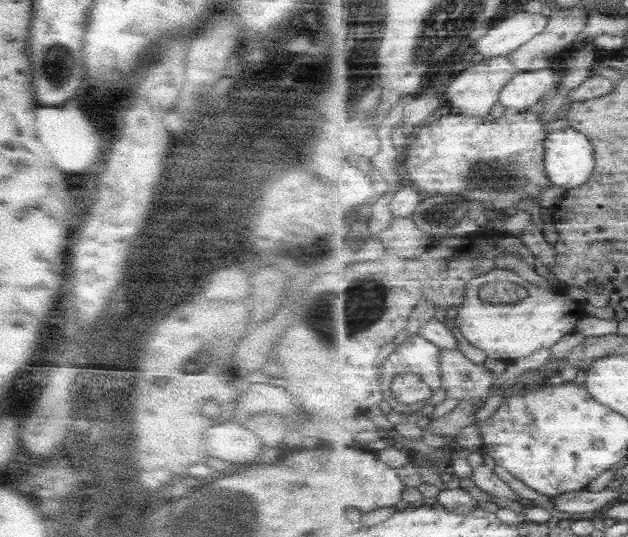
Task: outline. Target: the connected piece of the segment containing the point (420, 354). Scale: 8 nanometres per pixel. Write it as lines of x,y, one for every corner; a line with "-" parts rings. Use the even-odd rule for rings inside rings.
420,334
413,335
413,337
408,337
403,343
397,346
396,350
384,361
383,365
380,366
381,369
381,381
382,387
384,390
384,397
389,404
391,404
391,408
394,411
400,412
405,416
408,416
411,412
411,408
407,406
402,406
399,404
397,397
394,395
393,391
393,383
395,382
395,376
399,375
399,373
405,372
415,372
421,377
423,380
436,393
436,399
434,406
437,403
445,402
449,396
447,396
447,390
443,388
443,372
441,372
441,354
443,349
440,346
437,346
434,342
427,340
427,338
423,338

